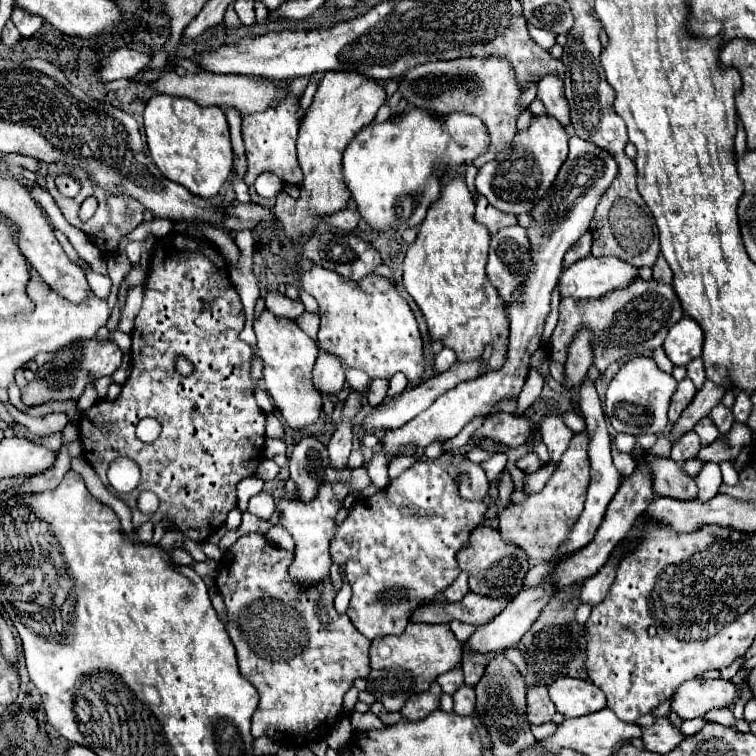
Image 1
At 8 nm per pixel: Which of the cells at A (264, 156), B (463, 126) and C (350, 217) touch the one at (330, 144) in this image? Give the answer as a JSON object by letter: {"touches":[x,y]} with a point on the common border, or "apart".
{"A":{"touches":[296,152]},"B":{"touches":[342,158]},"C":{"touches":[336,211]}}

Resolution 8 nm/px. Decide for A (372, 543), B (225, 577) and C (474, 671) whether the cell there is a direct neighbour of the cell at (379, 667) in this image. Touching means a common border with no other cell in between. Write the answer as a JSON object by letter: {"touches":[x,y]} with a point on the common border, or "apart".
{"A":{"touches":[391,635]},"B":{"touches":[369,660]},"C":{"touches":[462,657]}}

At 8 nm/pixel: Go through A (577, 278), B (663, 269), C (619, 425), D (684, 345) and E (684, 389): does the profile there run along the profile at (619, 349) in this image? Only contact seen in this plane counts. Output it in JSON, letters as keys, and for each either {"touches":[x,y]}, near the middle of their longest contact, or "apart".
{"A":{"touches":[596,297]},"B":{"touches":[662,281]},"C":{"touches":[639,355]},"D":{"touches":[670,329]},"E":"apart"}

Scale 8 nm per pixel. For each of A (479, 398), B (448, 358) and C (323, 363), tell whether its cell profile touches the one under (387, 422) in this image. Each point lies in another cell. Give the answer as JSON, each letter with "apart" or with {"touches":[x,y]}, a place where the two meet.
{"A":{"touches":[432,403]},"B":{"touches":[445,370]},"C":"apart"}

